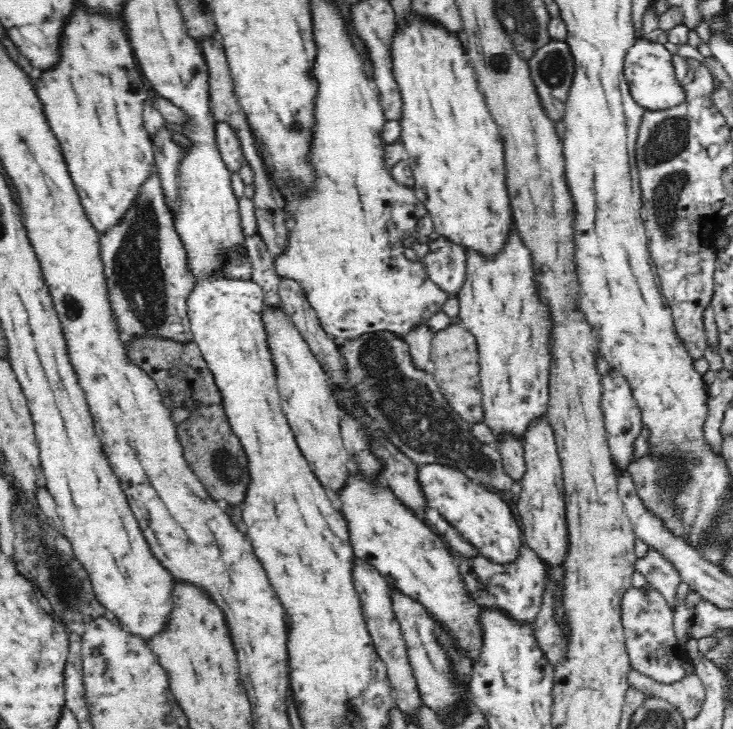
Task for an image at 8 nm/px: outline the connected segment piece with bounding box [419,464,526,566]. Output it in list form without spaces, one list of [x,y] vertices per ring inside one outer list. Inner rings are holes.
[[[423,465],[419,470],[419,479],[430,503],[430,510],[444,515],[478,554],[502,566],[513,566],[521,558],[526,546],[524,532],[516,514],[512,512],[512,506],[500,494],[494,494],[488,487],[451,466]]]

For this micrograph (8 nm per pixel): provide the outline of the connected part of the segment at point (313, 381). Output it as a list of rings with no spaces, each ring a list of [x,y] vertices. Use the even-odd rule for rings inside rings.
[[[264,310],[265,327],[269,333],[269,345],[276,366],[277,390],[281,410],[288,419],[291,432],[308,467],[320,485],[336,492],[339,497],[353,474],[351,462],[343,447],[339,432],[339,409],[331,397],[331,384],[322,365],[304,340],[301,332],[291,323],[285,311]]]

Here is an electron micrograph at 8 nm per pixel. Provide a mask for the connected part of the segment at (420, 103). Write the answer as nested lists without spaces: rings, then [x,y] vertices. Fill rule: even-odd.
[[[411,15],[407,27],[396,33],[391,44],[395,77],[401,86],[404,103],[400,140],[408,151],[407,162],[413,172],[414,194],[426,207],[435,231],[483,262],[492,262],[508,247],[515,226],[506,190],[503,139],[479,91],[474,69],[468,63],[460,41],[446,33],[440,28],[424,27]]]

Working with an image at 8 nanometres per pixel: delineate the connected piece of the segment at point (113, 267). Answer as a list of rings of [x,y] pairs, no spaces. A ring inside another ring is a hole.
[[[150,177],[137,200],[137,206],[130,211],[120,227],[114,227],[109,234],[101,236],[101,251],[105,259],[105,273],[109,277],[113,306],[117,311],[121,330],[128,338],[164,339],[182,344],[194,342],[189,317],[189,296],[197,287],[197,278],[189,265],[189,256],[181,235],[177,232],[160,189],[158,177]]]

